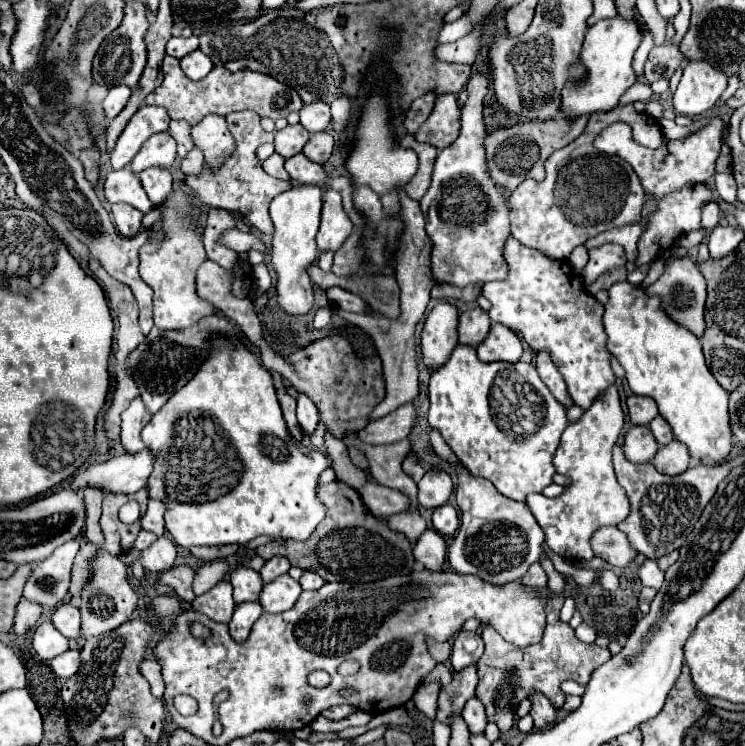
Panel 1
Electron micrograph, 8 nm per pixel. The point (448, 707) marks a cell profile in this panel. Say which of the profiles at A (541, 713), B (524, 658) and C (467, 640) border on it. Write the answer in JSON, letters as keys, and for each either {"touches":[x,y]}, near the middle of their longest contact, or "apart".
{"A":"apart","B":{"touches":[477,679]},"C":{"touches":[464,667]}}

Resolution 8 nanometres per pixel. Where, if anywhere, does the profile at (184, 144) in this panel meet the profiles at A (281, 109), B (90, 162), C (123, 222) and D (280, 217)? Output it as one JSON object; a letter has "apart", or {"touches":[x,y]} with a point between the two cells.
{"A":{"touches":[182,119]},"B":"apart","C":"apart","D":"apart"}

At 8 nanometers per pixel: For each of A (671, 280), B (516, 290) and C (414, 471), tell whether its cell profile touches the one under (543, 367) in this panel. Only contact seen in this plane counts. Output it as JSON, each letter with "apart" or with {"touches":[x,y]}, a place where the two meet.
{"A":"apart","B":{"touches":[558,373]},"C":"apart"}

